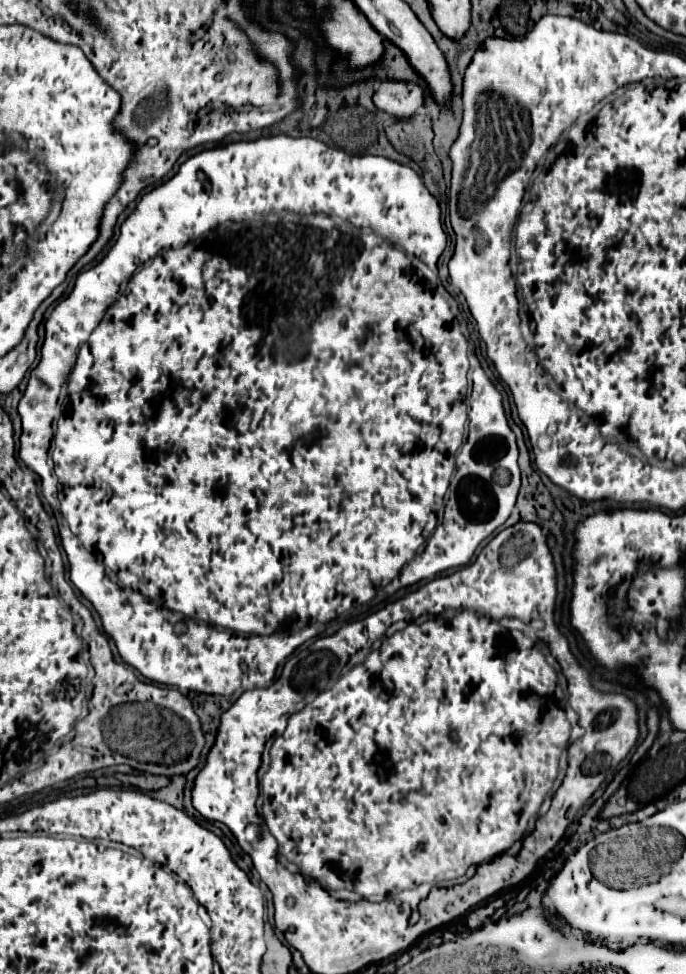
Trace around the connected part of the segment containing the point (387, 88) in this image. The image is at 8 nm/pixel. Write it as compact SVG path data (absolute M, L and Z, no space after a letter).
M385 79L379 81L379 87L373 93L373 103L377 109L397 119L413 119L419 109L425 107L425 95L423 87L415 81Z

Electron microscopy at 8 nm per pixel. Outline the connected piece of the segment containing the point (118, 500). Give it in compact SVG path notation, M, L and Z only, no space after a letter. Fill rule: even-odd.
M275 135L275 137L261 137L261 139L255 139L255 141L232 141L193 155L191 159L185 161L185 165L179 167L179 171L173 175L173 179L169 179L163 185L155 187L153 191L145 193L143 199L139 201L139 205L135 207L135 211L121 225L119 239L109 249L105 259L97 264L97 267L91 267L89 271L81 273L77 277L77 283L75 283L73 291L52 310L49 319L45 322L46 333L43 347L41 347L41 361L31 371L31 379L27 383L27 389L25 389L25 393L23 393L23 397L19 401L19 415L21 421L23 421L23 435L20 437L17 456L31 471L35 471L39 475L41 491L43 491L43 497L47 499L47 503L51 507L59 507L59 501L61 501L61 507L63 507L61 515L65 519L59 521L59 537L61 537L61 545L63 545L63 549L67 553L67 559L69 559L69 565L71 565L71 569L69 569L71 583L81 591L81 595L99 613L101 625L103 625L105 633L109 637L113 637L115 647L117 647L121 659L125 663L133 665L145 679L151 679L151 681L157 681L157 683L165 683L165 685L171 685L171 687L179 687L179 689L189 689L189 691L197 691L197 693L211 693L211 695L225 695L225 697L233 695L235 691L265 687L265 685L269 685L273 681L277 665L287 655L291 655L295 647L299 647L301 643L305 643L309 639L309 629L301 629L301 627L305 627L311 619L327 623L333 617L345 613L347 609L351 609L351 607L355 607L359 603L371 601L379 589L382 589L382 595L390 596L400 588L413 585L413 583L417 583L421 579L433 579L439 571L467 565L469 559L473 557L477 545L485 537L489 537L499 525L503 525L507 521L507 517L513 511L515 497L519 493L519 483L521 483L521 475L519 475L519 467L517 467L519 451L517 451L515 435L509 429L509 423L507 423L507 417L505 417L503 397L493 387L493 383L487 379L487 375L481 371L481 367L473 369L471 409L467 411L467 391L469 391L469 379L467 379L469 355L467 353L469 353L469 343L463 337L463 333L459 329L459 323L457 323L455 315L449 309L447 299L439 293L437 285L433 285L431 281L425 279L427 272L437 274L437 262L439 255L445 249L445 245L447 245L447 237L445 237L443 227L441 227L439 203L429 193L429 189L425 187L421 177L407 165L395 163L395 161L385 159L385 157L375 157L375 155L363 155L363 157L347 155L341 149L329 147L329 145L325 145L325 143L317 141L317 139L311 139L311 137ZM237 265L245 265L245 269L249 269L249 285L245 285L243 275L237 273L239 271L239 269L235 269ZM61 365L65 365L65 367L71 365L71 371L65 369L65 375L69 373L67 375L67 385L65 385L65 395L59 395L61 393ZM55 395L59 397L61 415L57 419L55 449L53 449L53 455L49 455L53 427L47 429L49 425L45 425L45 397L49 397L49 403L51 403ZM467 417L469 417L469 431L467 431L467 439L463 443L465 419ZM107 571L111 571L113 577L117 577L117 581L113 581L107 575Z

